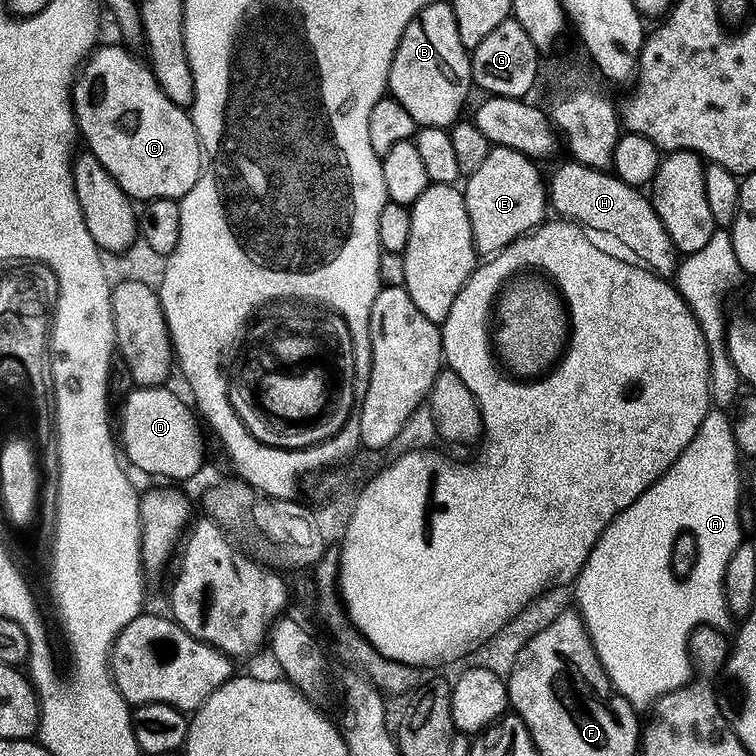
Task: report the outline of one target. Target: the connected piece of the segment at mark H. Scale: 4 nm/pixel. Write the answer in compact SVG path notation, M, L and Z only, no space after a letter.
M571 158L565 161L565 164L553 170L552 180L550 176L546 184L551 211L553 208L557 217L570 220L593 233L613 236L626 251L633 252L628 254L635 257L649 272L665 278L675 277L678 253L651 199L641 189L619 180L611 171L577 164Z

